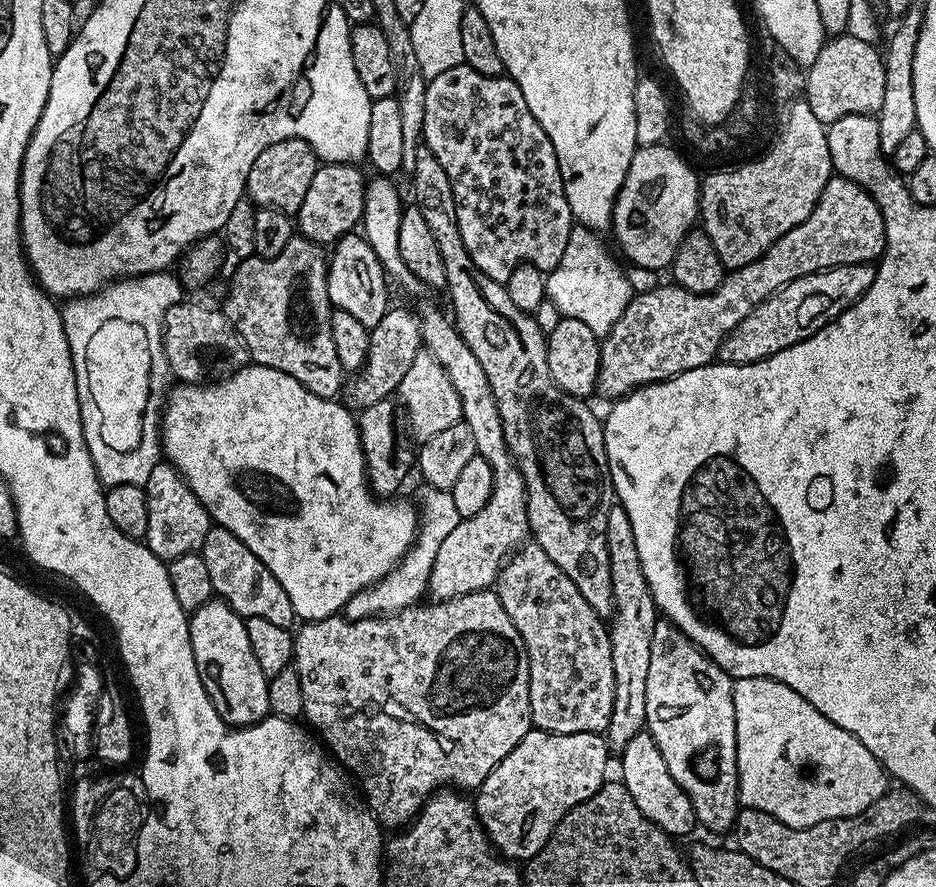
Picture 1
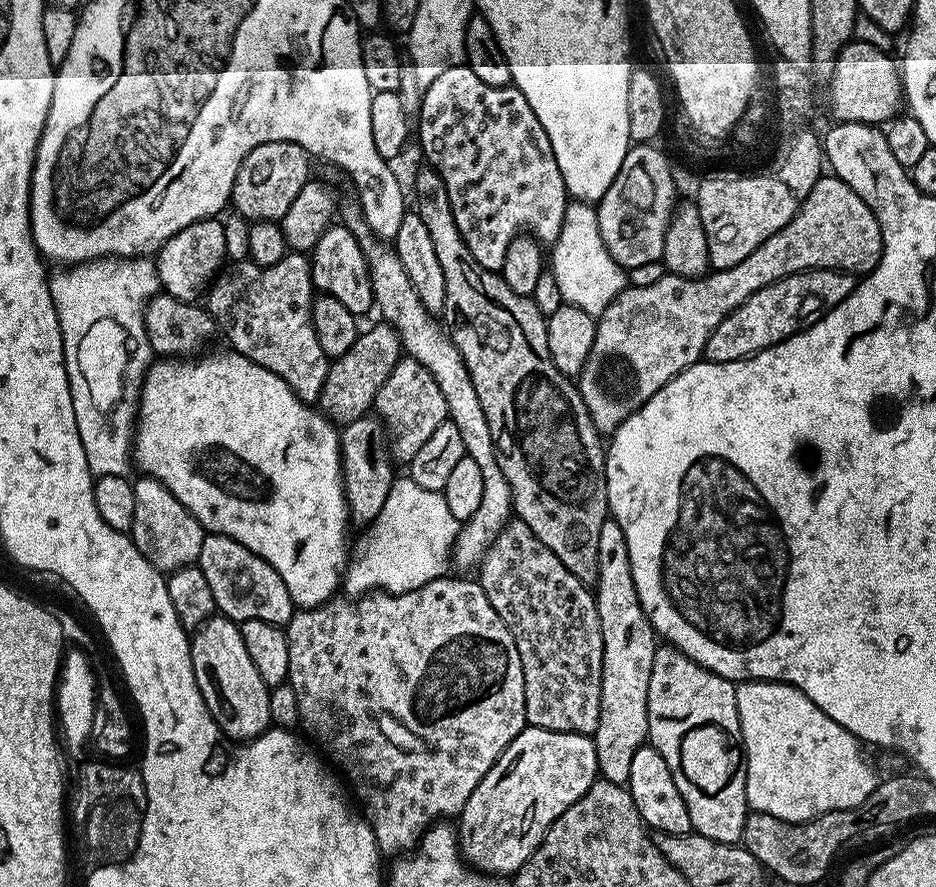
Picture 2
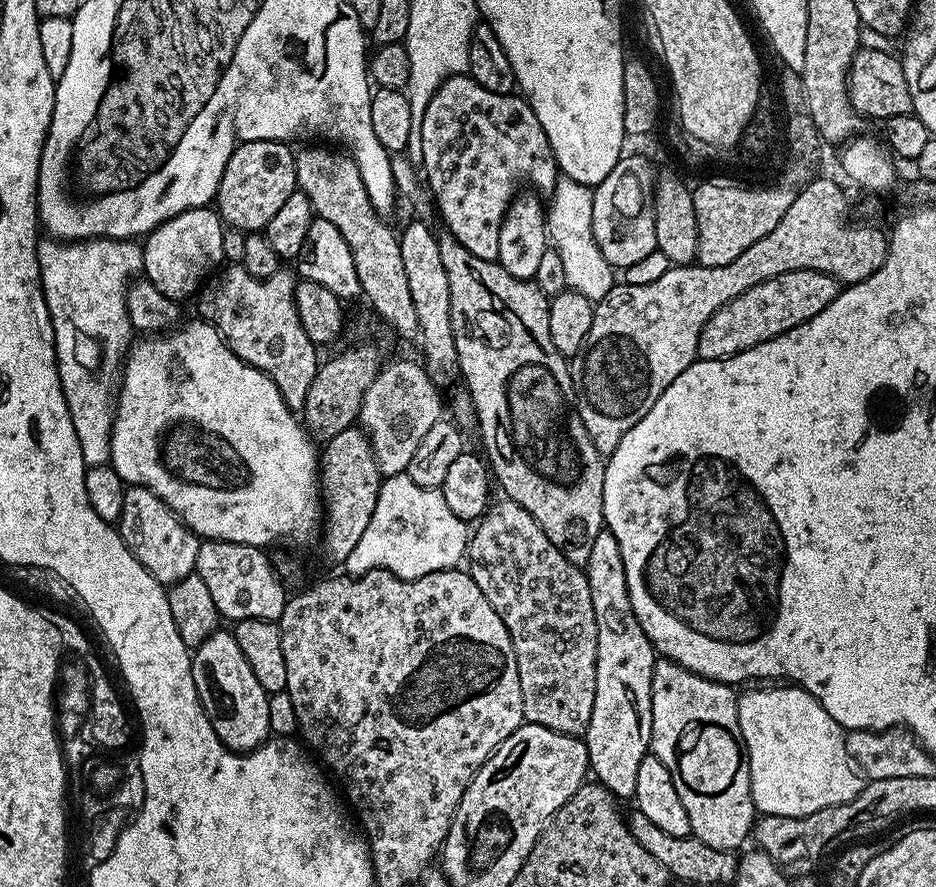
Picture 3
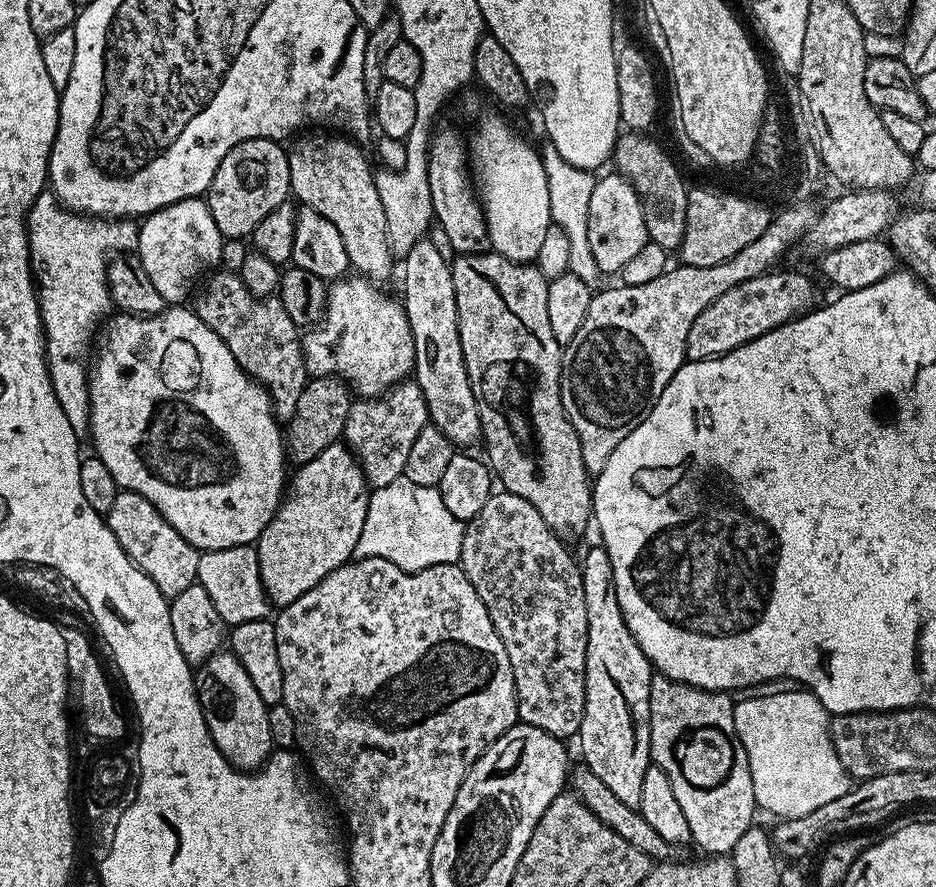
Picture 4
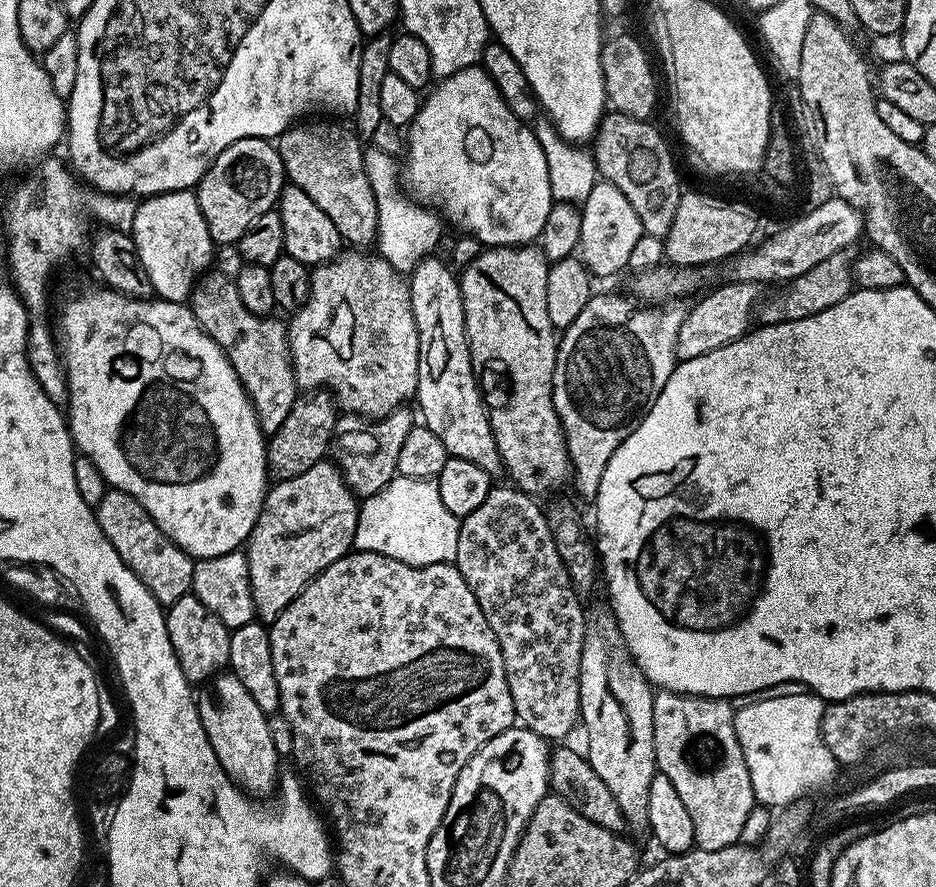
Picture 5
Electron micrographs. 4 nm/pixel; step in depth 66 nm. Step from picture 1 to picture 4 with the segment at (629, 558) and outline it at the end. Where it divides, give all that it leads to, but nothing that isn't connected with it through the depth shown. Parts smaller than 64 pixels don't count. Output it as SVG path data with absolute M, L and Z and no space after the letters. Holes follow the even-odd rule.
M596 546L579 561L582 573L582 594L586 594L586 706L582 714L578 741L580 752L584 755L583 767L590 769L603 784L626 806L639 808L642 802L642 782L646 779L646 770L653 763L650 746L650 682L654 675L652 663L642 654L642 646L630 634L622 606L618 604L618 594L614 584L614 570L610 554L604 547Z

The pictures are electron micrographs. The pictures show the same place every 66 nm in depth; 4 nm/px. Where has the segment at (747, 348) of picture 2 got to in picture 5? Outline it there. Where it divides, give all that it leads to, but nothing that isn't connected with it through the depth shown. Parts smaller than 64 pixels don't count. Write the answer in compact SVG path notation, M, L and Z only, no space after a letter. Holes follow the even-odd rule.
M729 279L729 284L720 284L709 296L704 296L693 308L687 309L682 326L676 335L677 361L690 358L702 358L702 354L710 354L710 350L718 350L718 346L726 346L753 327L752 311L761 303L759 283Z

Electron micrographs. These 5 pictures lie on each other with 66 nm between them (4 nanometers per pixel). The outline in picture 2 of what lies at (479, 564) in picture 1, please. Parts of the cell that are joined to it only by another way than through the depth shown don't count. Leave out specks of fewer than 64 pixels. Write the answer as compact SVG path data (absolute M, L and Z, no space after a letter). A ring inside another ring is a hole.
M351 202L339 209L338 216L342 223L354 234L354 238L359 242L362 254L368 263L370 270L370 282L372 283L372 298L375 307L380 308L380 312L385 321L395 328L400 336L400 345L403 351L411 359L417 360L438 382L438 390L442 390L442 398L446 398L448 407L448 420L454 426L458 426L458 434L462 434L462 446L465 456L474 458L474 462L482 470L482 503L478 510L460 526L460 533L456 535L456 545L452 548L451 563L460 568L475 569L484 558L484 551L498 538L498 534L503 531L504 525L509 523L512 511L512 491L510 482L506 482L506 474L502 474L502 466L498 466L496 457L496 447L494 438L490 434L490 422L486 422L486 414L482 412L482 402L478 400L478 390L474 390L474 382L470 378L470 370L466 368L466 362L462 360L462 354L458 352L458 346L454 346L452 337L448 335L443 323L433 313L429 312L426 306L422 306L422 298L418 298L418 290L414 290L414 282L410 282L410 274L406 274L406 266L398 258L395 247L391 243L379 240L370 230L366 218L362 214L359 203Z

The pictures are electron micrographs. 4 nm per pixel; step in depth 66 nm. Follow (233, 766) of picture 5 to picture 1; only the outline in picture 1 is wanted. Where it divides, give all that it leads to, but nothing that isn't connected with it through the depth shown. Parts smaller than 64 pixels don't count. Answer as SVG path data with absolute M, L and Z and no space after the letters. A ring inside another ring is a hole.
M219 598L207 600L188 617L190 646L194 662L198 666L198 678L202 686L206 686L206 694L214 710L218 710L221 718L233 728L246 728L249 724L256 724L270 712L267 702L268 677L262 674L262 669L258 667L258 661L254 658L254 650L250 647L250 637L246 635L244 621L245 617L238 615L230 605Z

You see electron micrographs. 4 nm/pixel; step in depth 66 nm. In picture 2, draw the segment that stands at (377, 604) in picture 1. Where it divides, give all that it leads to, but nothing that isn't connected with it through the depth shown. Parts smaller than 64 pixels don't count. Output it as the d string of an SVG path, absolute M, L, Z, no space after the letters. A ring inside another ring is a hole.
M411 475L393 479L390 494L386 494L386 503L372 521L368 537L360 548L360 553L351 557L342 580L342 588L349 597L356 598L373 590L382 592L409 592L426 586L426 582L434 582L439 576L449 571L452 548L456 545L456 535L460 533L461 521L450 514L450 506L446 506L443 492L426 490L414 482Z

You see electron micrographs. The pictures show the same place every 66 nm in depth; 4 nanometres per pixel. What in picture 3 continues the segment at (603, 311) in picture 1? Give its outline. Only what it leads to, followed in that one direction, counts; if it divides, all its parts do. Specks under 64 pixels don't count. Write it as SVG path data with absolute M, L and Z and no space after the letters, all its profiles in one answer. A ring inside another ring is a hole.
M567 178L557 179L556 188L550 194L552 201L546 204L546 223L548 226L548 238L551 247L556 249L558 258L562 258L562 271L566 274L566 282L571 291L582 294L587 300L599 302L606 298L608 291L614 287L614 269L611 264L602 258L602 250L598 250L598 242L594 238L592 223L594 222L594 202L592 201L593 189L587 188L587 183L579 180L570 180Z

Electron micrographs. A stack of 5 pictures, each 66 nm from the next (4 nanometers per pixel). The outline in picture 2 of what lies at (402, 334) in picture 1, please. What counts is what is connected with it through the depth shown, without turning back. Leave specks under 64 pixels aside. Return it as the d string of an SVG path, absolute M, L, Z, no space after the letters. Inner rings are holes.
M387 322L379 323L369 332L361 331L354 346L346 354L335 357L328 365L318 408L337 426L354 422L373 411L378 390L382 390L386 378L390 378L390 370L394 370L396 363L402 359L400 336L395 328Z

